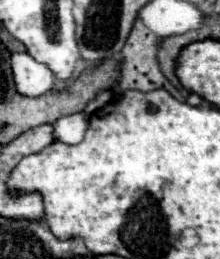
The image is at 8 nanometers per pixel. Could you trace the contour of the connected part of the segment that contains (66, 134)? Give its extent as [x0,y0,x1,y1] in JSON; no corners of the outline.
[54,112,88,144]

